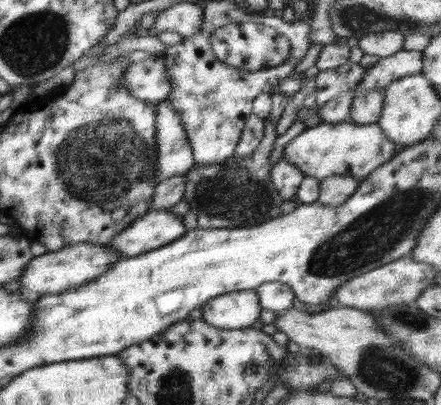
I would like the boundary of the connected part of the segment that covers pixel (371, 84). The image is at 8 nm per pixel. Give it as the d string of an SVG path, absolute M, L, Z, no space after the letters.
M402 49L394 55L380 58L376 64L369 66L366 77L358 83L354 91L357 94L372 88L386 88L400 77L420 73L422 67L424 67L424 52Z

